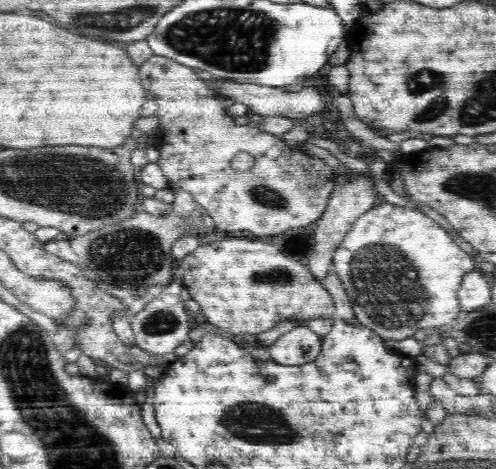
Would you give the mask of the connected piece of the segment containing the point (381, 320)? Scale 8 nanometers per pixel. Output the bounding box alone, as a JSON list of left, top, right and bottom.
[332,201,478,340]

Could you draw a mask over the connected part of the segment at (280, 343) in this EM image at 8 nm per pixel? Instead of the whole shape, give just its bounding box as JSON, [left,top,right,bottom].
[270,325,323,366]

